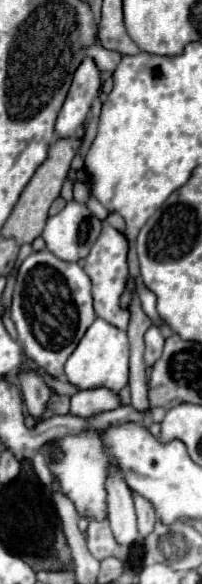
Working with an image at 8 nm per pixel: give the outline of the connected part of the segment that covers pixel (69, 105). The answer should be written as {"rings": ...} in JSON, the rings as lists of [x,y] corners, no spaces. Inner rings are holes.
{"rings":[[[87,57],[79,69],[75,71],[71,89],[67,93],[67,99],[61,107],[61,113],[55,123],[55,131],[59,137],[77,137],[77,131],[81,131],[85,117],[91,109],[91,103],[95,95],[99,93],[101,79],[99,79],[99,69],[95,67],[95,61]]]}

